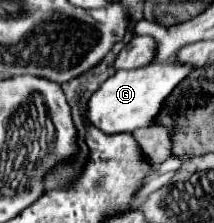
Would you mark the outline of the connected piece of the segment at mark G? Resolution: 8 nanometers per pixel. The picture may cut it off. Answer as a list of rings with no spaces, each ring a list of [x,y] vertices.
[[[176,56],[168,62],[152,62],[144,68],[136,70],[118,70],[110,76],[98,92],[94,92],[88,100],[88,120],[106,134],[132,132],[142,126],[152,126],[156,116],[160,114],[168,94],[192,72],[192,66],[186,62],[178,62]]]

